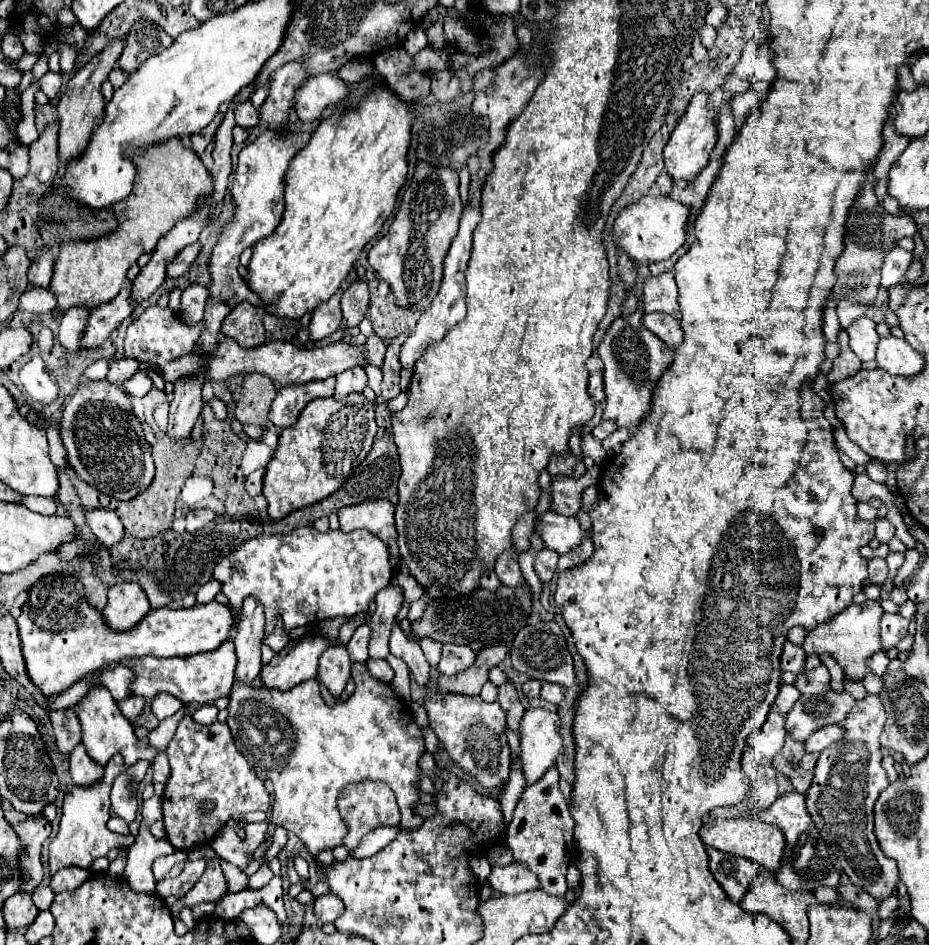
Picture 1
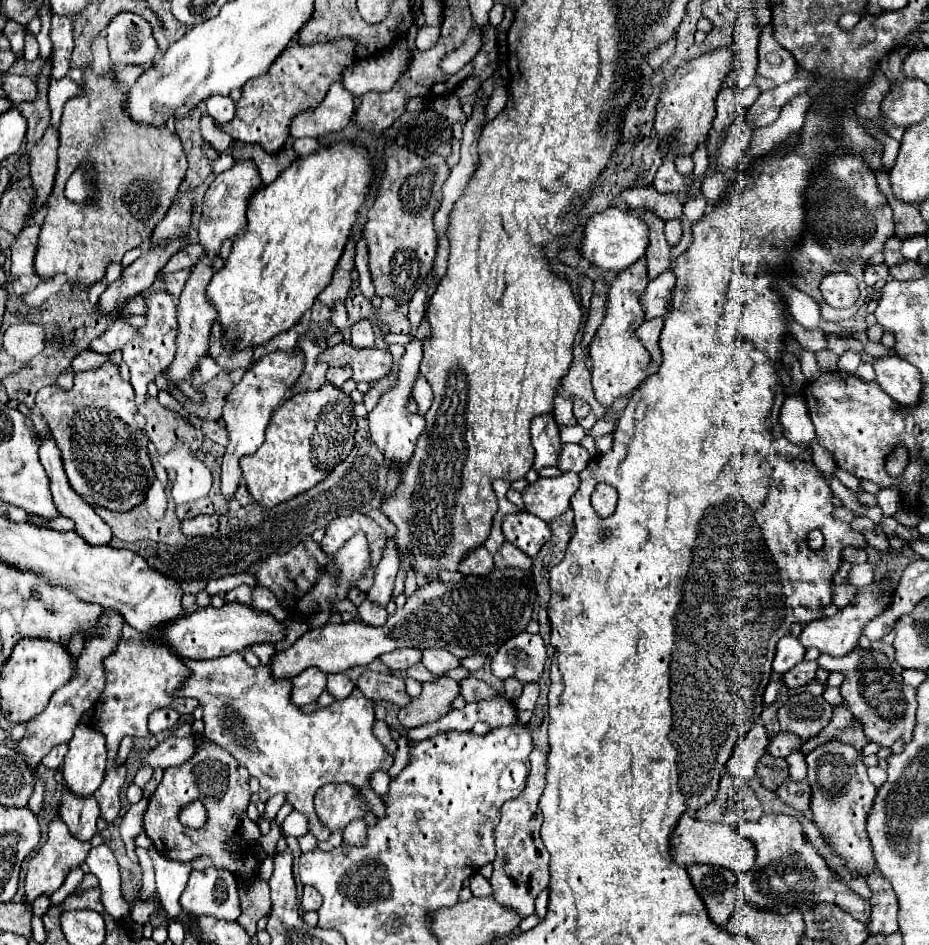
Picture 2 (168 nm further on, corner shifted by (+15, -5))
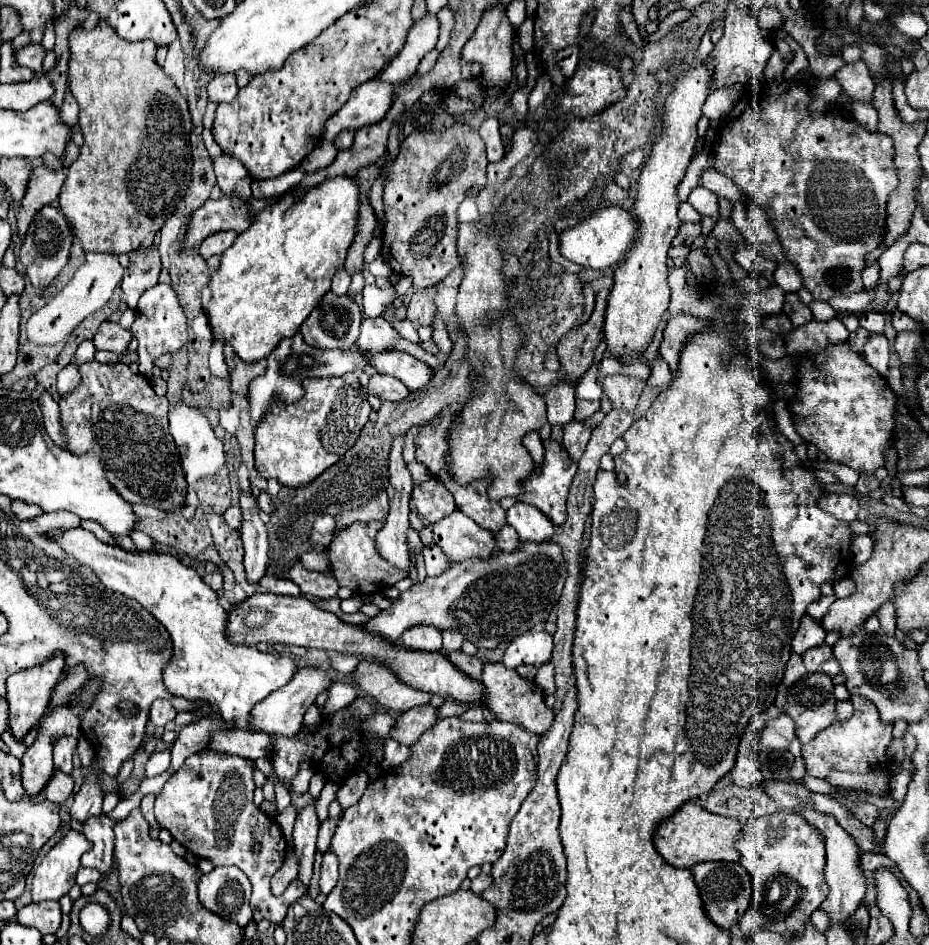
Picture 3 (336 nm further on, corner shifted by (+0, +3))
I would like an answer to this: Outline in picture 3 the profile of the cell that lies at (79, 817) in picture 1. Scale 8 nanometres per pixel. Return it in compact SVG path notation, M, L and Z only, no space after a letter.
M71 830L59 844L55 844L33 876L31 898L41 900L59 900L75 886L75 874L81 866L81 856L91 850L91 842Z

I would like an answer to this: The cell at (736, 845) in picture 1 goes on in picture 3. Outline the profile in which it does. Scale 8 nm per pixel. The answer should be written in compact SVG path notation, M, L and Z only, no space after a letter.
M695 802L683 804L675 814L671 814L663 824L653 832L655 850L661 858L675 868L693 868L699 862L719 860L719 862L739 862L739 852L735 850L741 824L735 818L711 814Z

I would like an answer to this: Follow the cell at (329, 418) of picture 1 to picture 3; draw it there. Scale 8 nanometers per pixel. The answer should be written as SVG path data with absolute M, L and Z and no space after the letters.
M355 374L339 378L309 378L303 398L283 410L271 410L255 426L255 468L263 478L277 478L283 486L303 486L333 466L359 438L371 406Z

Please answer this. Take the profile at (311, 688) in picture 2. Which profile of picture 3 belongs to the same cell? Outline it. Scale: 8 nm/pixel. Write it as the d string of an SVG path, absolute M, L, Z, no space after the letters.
M301 668L295 678L291 678L291 682L279 690L275 690L273 694L269 694L263 702L259 702L253 710L251 710L251 720L249 720L249 732L267 732L267 734L275 734L275 736L285 736L285 738L293 738L301 728L303 728L303 714L307 712L307 708L315 702L317 694L327 690L331 686L331 680L327 676L325 670L321 668Z

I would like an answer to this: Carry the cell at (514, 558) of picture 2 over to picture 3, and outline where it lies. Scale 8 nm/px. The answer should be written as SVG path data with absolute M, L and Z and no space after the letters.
M503 526L497 534L495 534L495 542L497 542L497 548L501 552L513 552L517 546L519 546L519 536L515 532L515 528L511 526Z

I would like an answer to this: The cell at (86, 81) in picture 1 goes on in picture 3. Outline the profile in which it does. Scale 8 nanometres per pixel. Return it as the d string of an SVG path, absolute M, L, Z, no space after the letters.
M45 166L33 168L29 184L27 184L27 192L25 192L23 200L21 200L19 214L17 214L17 234L19 234L19 240L25 238L25 232L27 232L29 224L31 224L33 216L37 214L37 210L41 206L51 204L59 196L61 186L65 182L65 176L67 176L65 168L57 170L57 172L51 172Z

